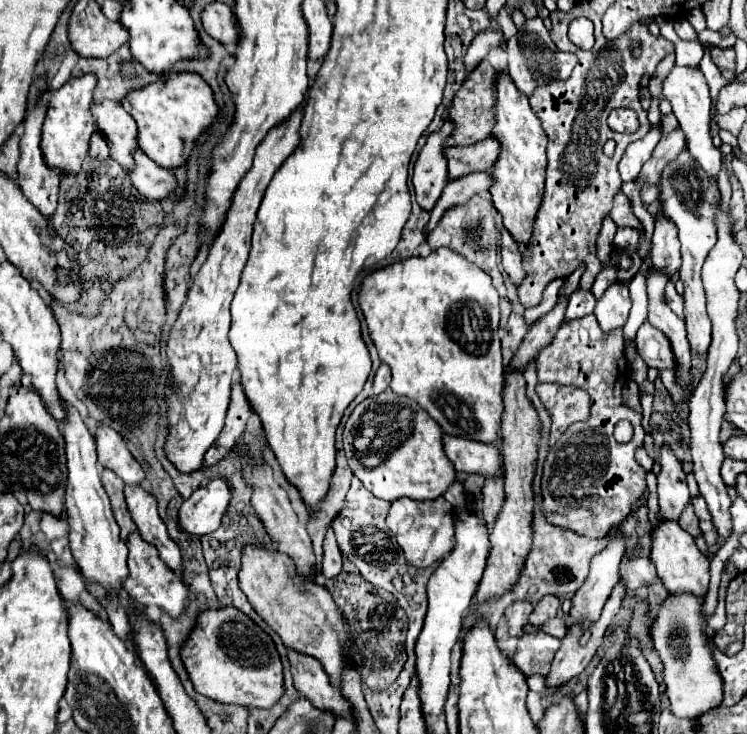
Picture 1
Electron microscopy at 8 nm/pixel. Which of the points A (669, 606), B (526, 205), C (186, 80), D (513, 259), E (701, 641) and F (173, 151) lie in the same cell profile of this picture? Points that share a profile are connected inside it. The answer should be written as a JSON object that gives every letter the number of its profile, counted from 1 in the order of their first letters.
{"A":1,"B":2,"C":3,"D":4,"E":1,"F":3}

